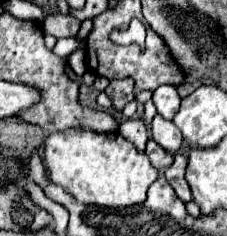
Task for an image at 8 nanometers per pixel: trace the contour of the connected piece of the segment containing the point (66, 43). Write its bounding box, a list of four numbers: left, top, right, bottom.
[54,36,86,58]

